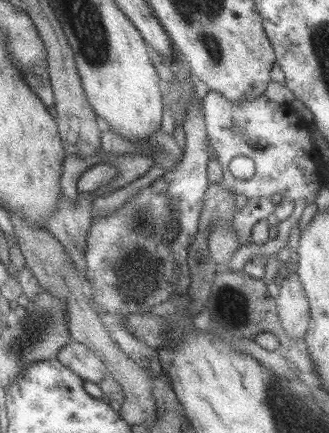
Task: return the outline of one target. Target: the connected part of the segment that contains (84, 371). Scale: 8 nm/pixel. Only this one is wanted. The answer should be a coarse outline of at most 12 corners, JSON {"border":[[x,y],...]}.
{"border":[[74,341],[57,359],[85,381],[109,374],[99,355]]}

